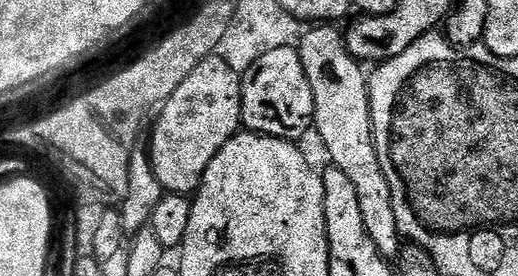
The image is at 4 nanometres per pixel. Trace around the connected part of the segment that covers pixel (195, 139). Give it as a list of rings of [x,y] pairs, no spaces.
[[[213,53],[202,61],[198,61],[198,65],[194,65],[190,77],[186,77],[186,81],[182,81],[182,85],[178,85],[178,89],[174,89],[174,93],[170,93],[170,97],[164,100],[159,108],[160,116],[157,117],[156,124],[152,127],[150,158],[154,177],[158,177],[165,192],[195,193],[199,191],[202,177],[206,173],[210,161],[214,161],[218,149],[222,149],[222,145],[226,145],[226,141],[230,141],[241,130],[241,78],[241,72],[232,69],[223,60],[223,57]]]

